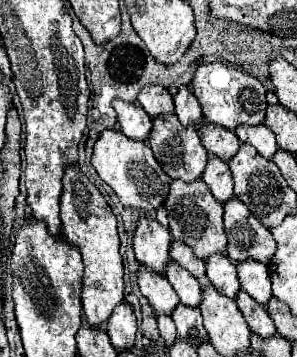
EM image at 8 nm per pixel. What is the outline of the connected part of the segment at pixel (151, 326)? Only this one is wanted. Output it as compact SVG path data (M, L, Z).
M153 313L143 315L141 329L143 329L143 335L151 335L151 339L159 339L159 329L157 329L157 321L155 321Z

